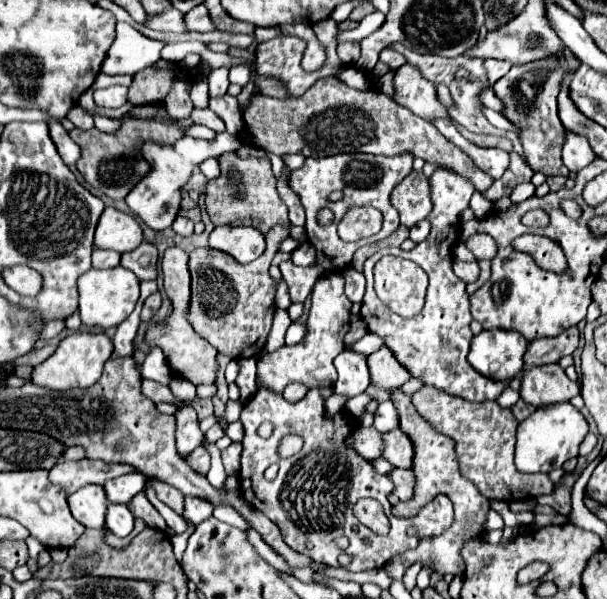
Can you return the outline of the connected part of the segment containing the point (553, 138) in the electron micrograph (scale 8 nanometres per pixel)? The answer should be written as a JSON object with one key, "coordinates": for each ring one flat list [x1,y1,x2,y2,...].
{"coordinates":[[565,48,567,60,539,60,529,62,523,66,513,66,501,80,493,84,495,96,503,102,501,114,519,128,519,138,525,148,527,164,535,172,543,172,545,176,567,176,569,170,561,162,561,148,565,144,565,130,557,116,557,94,559,94,559,82,561,76,567,70,577,70,579,60,571,54,571,50]]}

